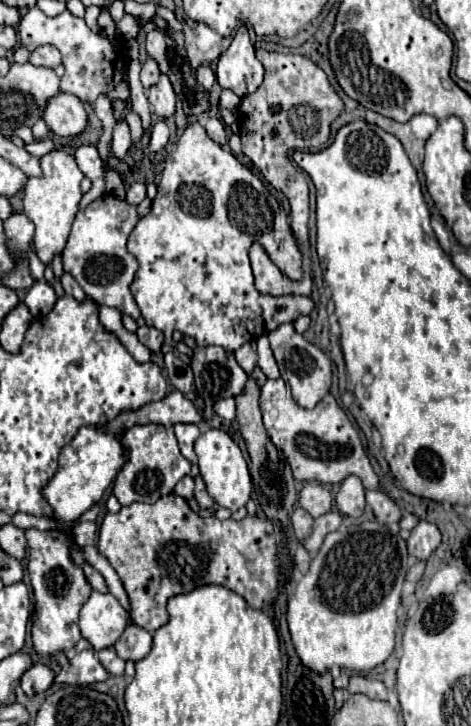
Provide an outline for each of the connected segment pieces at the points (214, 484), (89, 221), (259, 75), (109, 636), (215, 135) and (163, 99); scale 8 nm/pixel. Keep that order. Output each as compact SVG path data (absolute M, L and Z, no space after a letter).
M211 428L211 430L203 432L197 438L195 454L199 458L199 470L201 470L201 476L203 476L205 484L207 484L207 492L211 494L211 498L219 506L229 508L231 512L235 512L241 506L245 506L247 500L249 500L249 496L251 496L253 484L251 484L247 462L245 462L243 454L241 454L239 446L233 442L233 438L227 432L223 432L223 430Z
M103 194L85 210L77 212L67 238L67 246L63 250L63 268L77 280L83 292L97 304L117 308L121 314L127 314L133 320L141 316L139 306L129 290L137 270L137 260L127 252L125 244L137 220L139 216L135 206L127 204L125 200L117 200L113 194Z
M247 26L237 30L231 46L221 54L215 74L221 88L229 88L237 96L251 94L261 86L265 68L255 58L255 48L249 40Z
M93 592L79 616L81 636L91 642L93 650L103 650L115 644L127 626L127 612L109 592Z
M209 120L205 124L207 136L209 136L211 140L215 140L217 144L225 146L225 144L227 144L227 130L225 126L223 126L223 122L219 122L219 120Z
M161 74L159 82L153 88L149 88L147 98L149 98L151 110L159 118L167 120L175 114L175 92L173 92L173 86L169 84L169 78L165 74Z

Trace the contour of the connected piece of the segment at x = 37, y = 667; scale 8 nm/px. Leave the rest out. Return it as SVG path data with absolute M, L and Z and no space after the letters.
M33 664L25 676L21 678L21 688L27 696L33 696L33 694L39 694L39 692L45 692L51 682L53 682L53 670L47 668L45 664Z

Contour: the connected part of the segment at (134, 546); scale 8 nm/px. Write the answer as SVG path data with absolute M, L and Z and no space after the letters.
M177 494L163 496L155 504L131 504L121 508L117 514L107 512L103 518L103 524L99 528L99 542L97 550L103 554L109 564L119 574L123 588L129 594L131 602L131 620L133 624L145 628L147 632L155 632L161 628L167 620L167 600L175 594L189 592L193 588L199 588L203 584L221 584L239 596L247 600L251 608L265 608L275 600L277 586L281 580L281 566L277 562L275 550L279 540L283 538L281 526L271 524L265 518L259 516L245 516L243 520L219 520L219 518L201 518L195 514L185 498Z

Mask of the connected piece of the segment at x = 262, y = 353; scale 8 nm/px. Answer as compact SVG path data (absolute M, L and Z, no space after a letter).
M257 342L259 344L259 368L265 372L267 378L279 378L279 368L273 358L273 352L269 348L269 342Z

